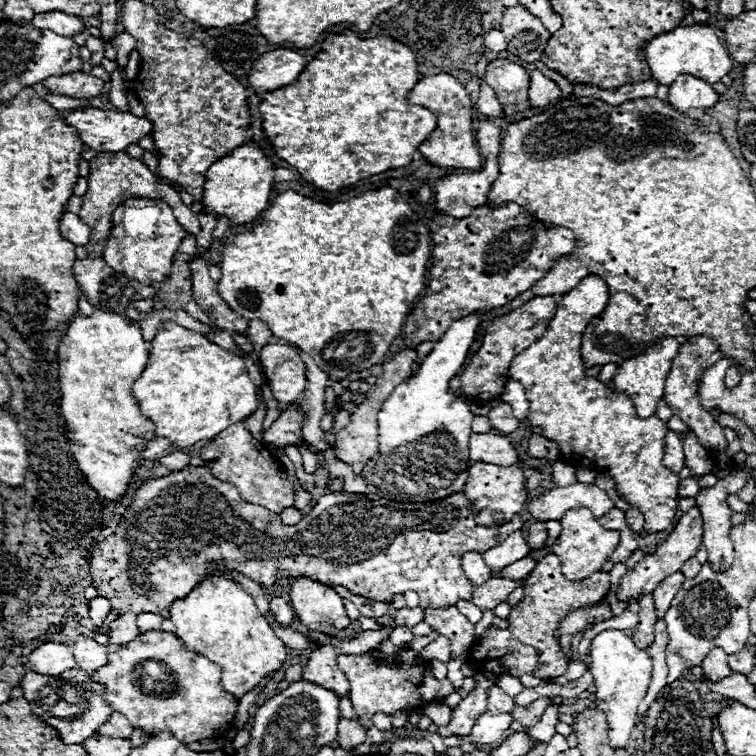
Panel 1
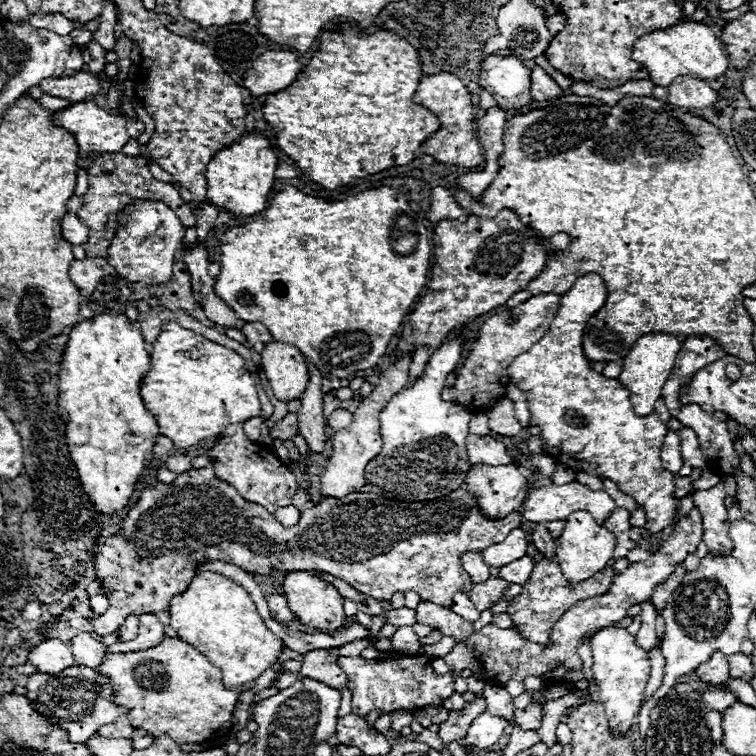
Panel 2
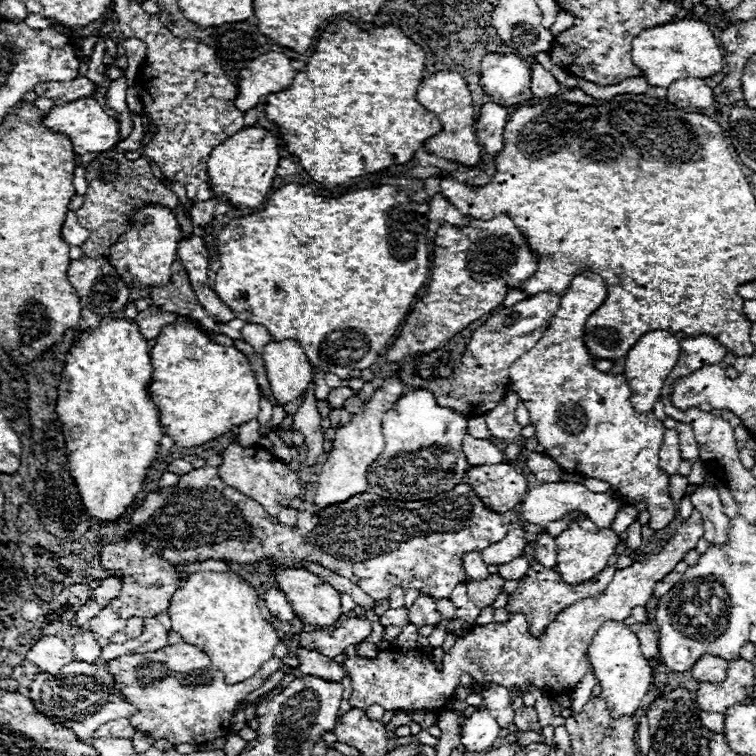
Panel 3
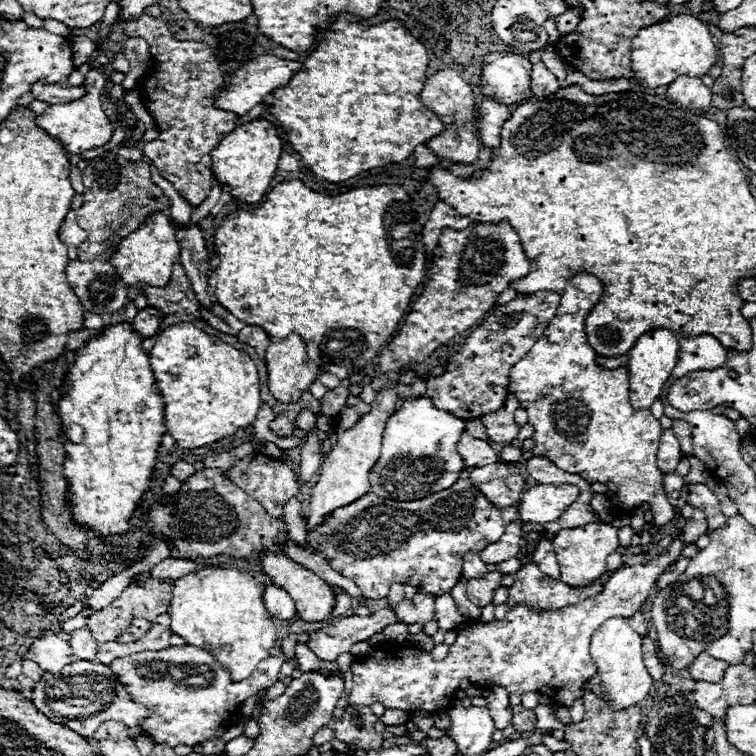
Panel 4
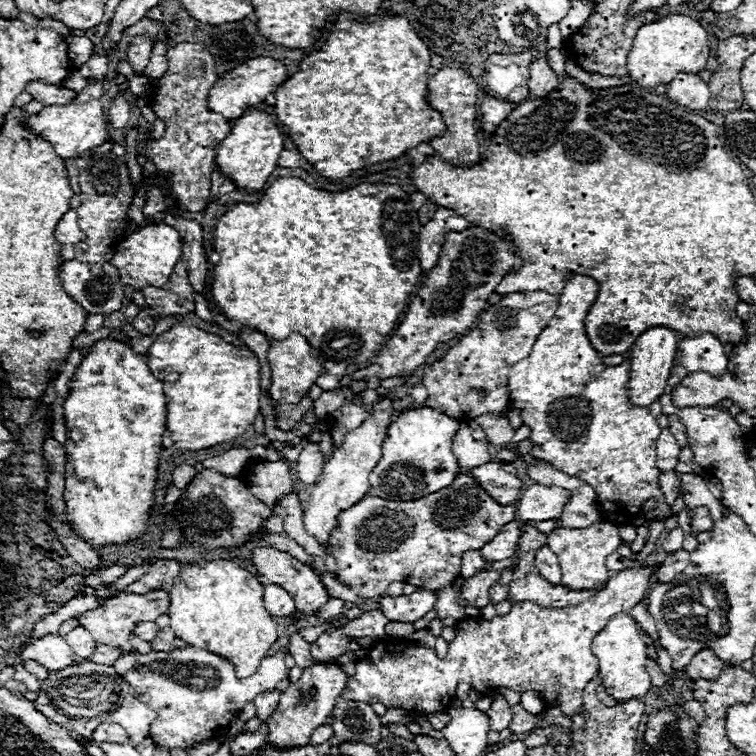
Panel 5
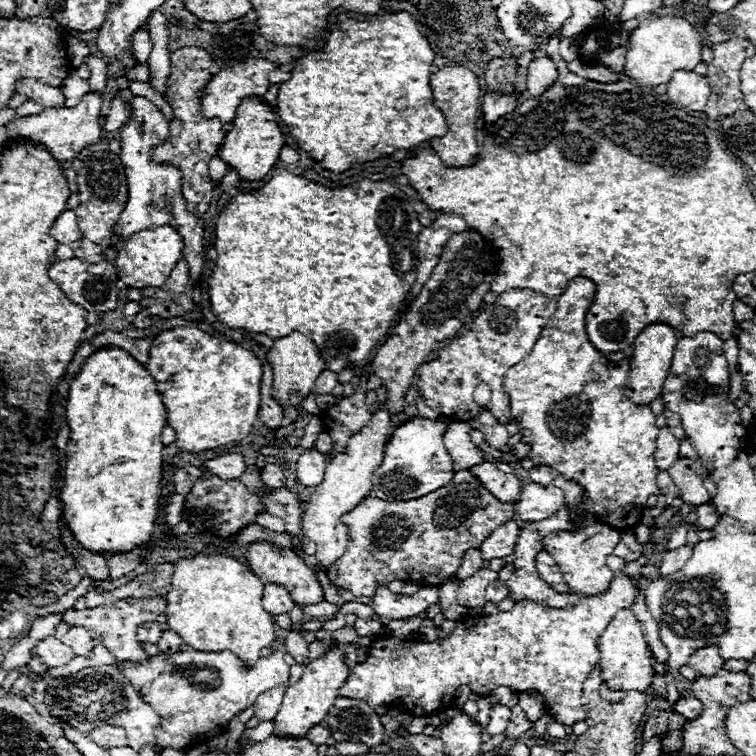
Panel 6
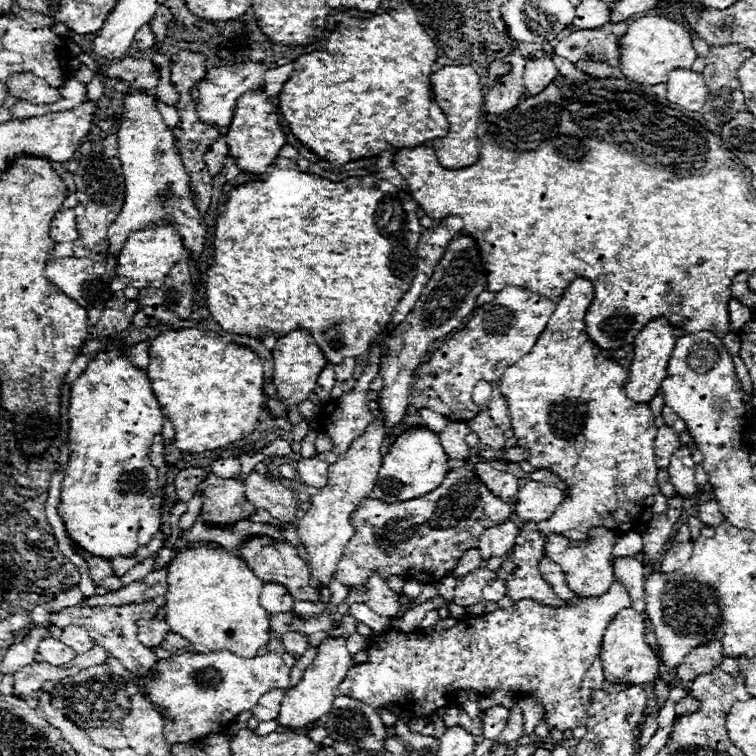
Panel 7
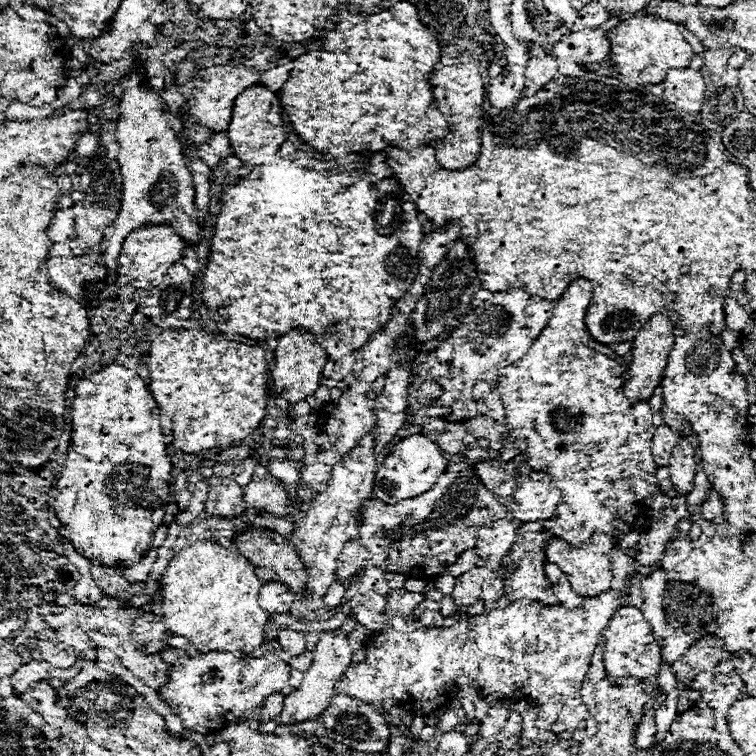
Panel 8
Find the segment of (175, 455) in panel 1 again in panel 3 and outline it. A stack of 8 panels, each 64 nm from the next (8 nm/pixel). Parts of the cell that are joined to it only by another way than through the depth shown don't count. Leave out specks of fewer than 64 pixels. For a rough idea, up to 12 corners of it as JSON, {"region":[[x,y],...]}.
{"region":[[184,458],[170,460],[168,470],[182,476],[194,470]]}

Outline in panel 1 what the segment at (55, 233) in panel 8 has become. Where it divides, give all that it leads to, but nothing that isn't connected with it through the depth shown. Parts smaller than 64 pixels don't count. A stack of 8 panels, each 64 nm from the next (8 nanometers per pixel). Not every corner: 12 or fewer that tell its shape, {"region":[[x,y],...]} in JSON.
{"region":[[66,212],[60,234],[76,246],[90,240],[90,228]]}

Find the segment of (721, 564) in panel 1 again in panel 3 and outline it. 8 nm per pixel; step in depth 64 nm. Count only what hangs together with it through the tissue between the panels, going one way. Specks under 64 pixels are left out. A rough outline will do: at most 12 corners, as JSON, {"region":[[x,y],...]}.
{"region":[[716,488],[690,496],[702,514],[708,544],[728,544],[730,518]]}

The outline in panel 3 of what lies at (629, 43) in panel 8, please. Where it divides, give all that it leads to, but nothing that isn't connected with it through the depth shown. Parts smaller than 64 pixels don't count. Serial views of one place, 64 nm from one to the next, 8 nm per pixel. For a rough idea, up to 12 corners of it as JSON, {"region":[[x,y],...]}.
{"region":[[674,20],[632,40],[650,86],[712,78],[724,56],[708,24]]}

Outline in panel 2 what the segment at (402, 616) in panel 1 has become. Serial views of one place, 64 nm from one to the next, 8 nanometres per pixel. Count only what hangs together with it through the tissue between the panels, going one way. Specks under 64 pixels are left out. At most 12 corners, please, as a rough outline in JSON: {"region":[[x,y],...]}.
{"region":[[404,606],[386,612],[394,626],[414,626],[416,610]]}

